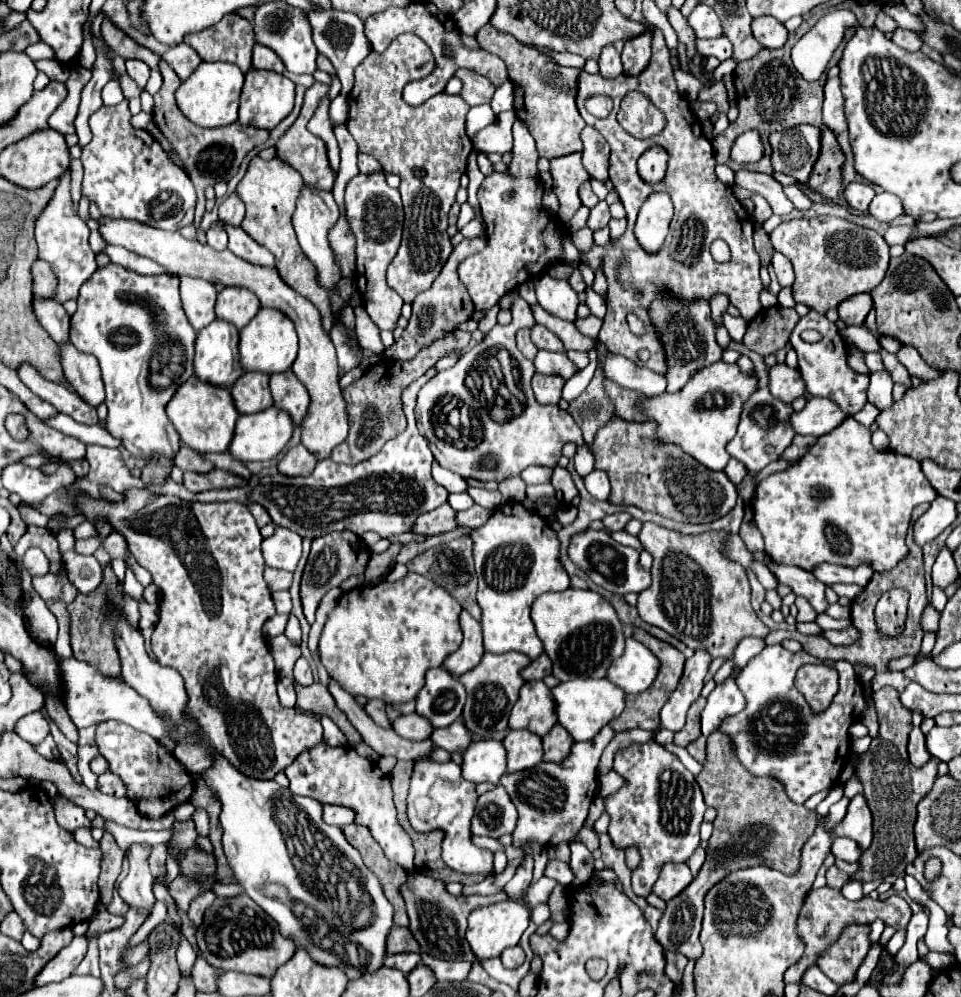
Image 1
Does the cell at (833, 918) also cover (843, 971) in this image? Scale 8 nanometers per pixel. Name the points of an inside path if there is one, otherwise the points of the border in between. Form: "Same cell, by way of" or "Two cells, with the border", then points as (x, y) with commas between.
Two cells, with the border (820, 954), (824, 949), (827, 949), (828, 945), (832, 944), (832, 941), (836, 940), (836, 937), (840, 936), (840, 933), (848, 925), (854, 923)

